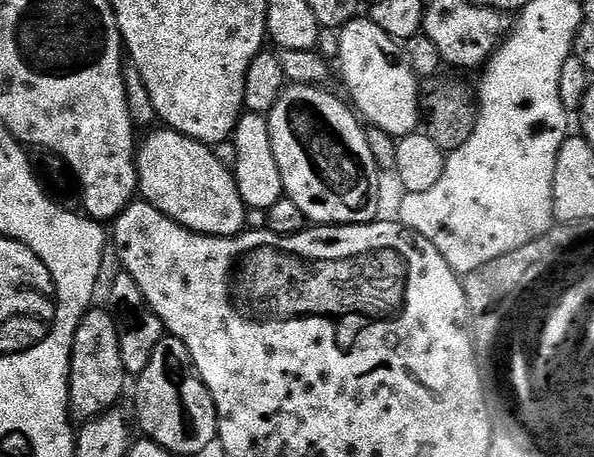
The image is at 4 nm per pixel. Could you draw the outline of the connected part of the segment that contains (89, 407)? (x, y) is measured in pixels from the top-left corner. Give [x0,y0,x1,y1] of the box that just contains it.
[68,307,123,423]

